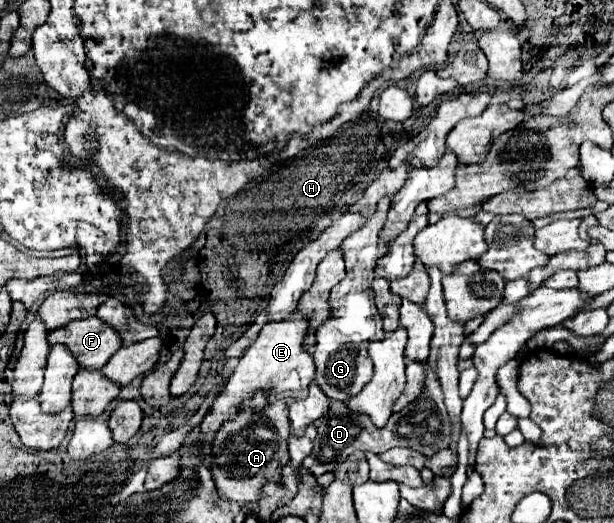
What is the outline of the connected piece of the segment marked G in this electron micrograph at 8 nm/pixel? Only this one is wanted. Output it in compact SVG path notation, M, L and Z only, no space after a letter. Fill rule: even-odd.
M389 197L381 199L377 211L365 221L365 225L361 229L353 231L353 235L349 235L343 241L341 249L343 249L347 277L337 287L333 287L331 297L329 297L331 317L315 333L317 335L317 343L313 345L313 349L315 349L313 357L315 357L315 365L317 365L315 383L323 389L323 393L327 397L339 399L345 403L371 381L373 363L367 353L369 341L379 341L385 337L383 321L373 303L371 281L373 281L373 269L375 269L377 259L383 257L389 247L379 237L379 233L385 225L385 219L387 219L389 205L391 205Z

